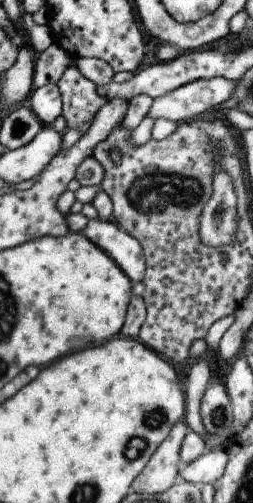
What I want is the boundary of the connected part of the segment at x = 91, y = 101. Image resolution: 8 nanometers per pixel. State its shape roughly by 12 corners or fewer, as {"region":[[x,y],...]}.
{"region":[[69,65],[55,85],[67,129],[83,137],[107,99]]}

